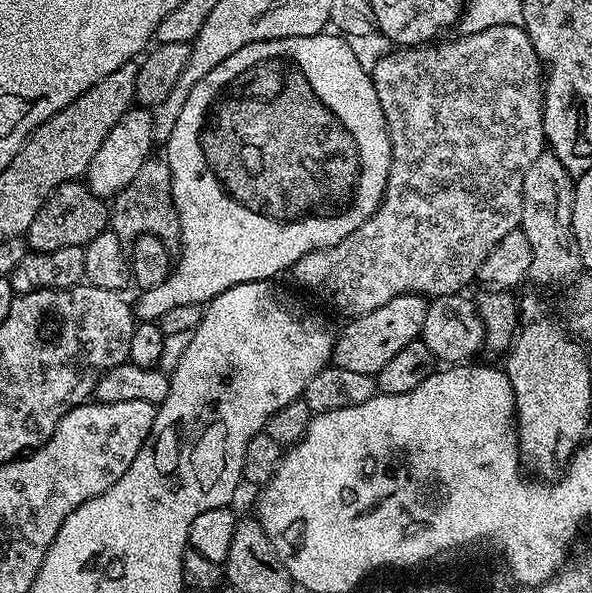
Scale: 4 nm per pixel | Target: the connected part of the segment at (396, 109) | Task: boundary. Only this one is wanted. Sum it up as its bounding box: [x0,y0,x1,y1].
[290,25,546,319]

